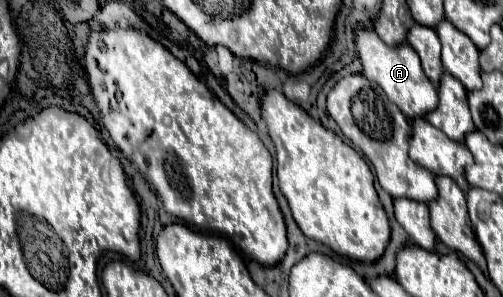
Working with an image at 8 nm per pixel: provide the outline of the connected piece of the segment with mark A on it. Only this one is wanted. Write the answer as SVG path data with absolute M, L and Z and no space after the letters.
M360 27L356 31L356 49L358 49L358 57L362 61L364 77L378 83L382 87L382 91L386 93L386 97L404 113L406 119L426 117L426 113L436 109L436 105L438 105L436 87L430 83L430 79L426 79L426 75L420 67L418 53L408 43L404 43L402 47L396 47L396 49L386 47L386 43L382 43L382 39L378 39L378 35L374 31Z

